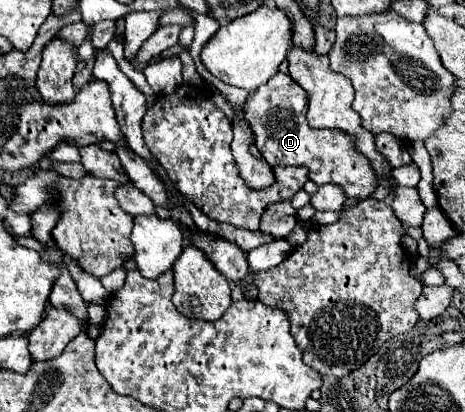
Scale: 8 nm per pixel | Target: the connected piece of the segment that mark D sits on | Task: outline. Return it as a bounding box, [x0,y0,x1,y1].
[246,72,376,198]

